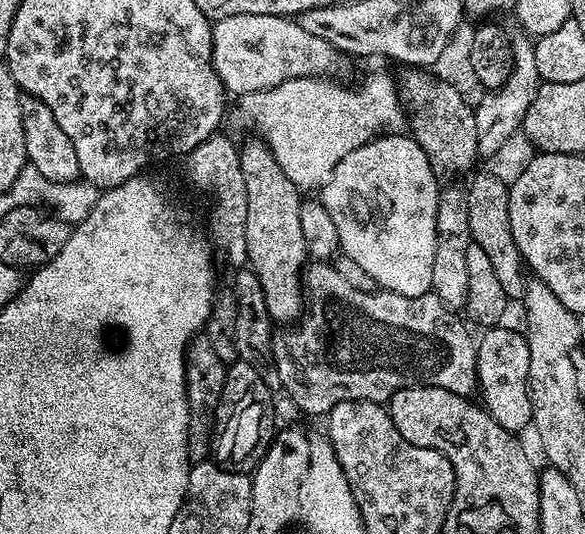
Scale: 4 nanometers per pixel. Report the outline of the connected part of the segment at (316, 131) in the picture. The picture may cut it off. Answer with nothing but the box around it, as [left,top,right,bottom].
[241,75,407,189]

